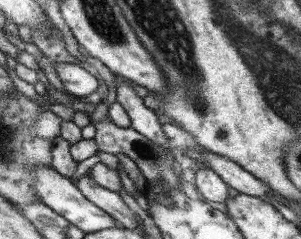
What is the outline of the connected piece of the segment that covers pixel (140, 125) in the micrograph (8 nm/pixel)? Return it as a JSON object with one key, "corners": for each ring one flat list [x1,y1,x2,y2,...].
{"corners":[[115,81,115,85,117,85,117,99,115,101,125,109,129,123,131,123,129,129,135,129,143,137,147,137,151,143,167,149,167,137,161,131,161,123,157,121,157,115,149,107,145,107,143,99,139,99,129,85,117,83,117,81]]}

